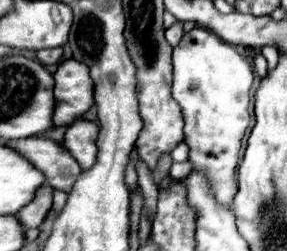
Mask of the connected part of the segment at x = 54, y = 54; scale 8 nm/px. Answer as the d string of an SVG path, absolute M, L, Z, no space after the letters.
M56 47L56 49L42 49L42 51L36 51L40 63L44 65L54 65L60 61L62 57L62 47Z

